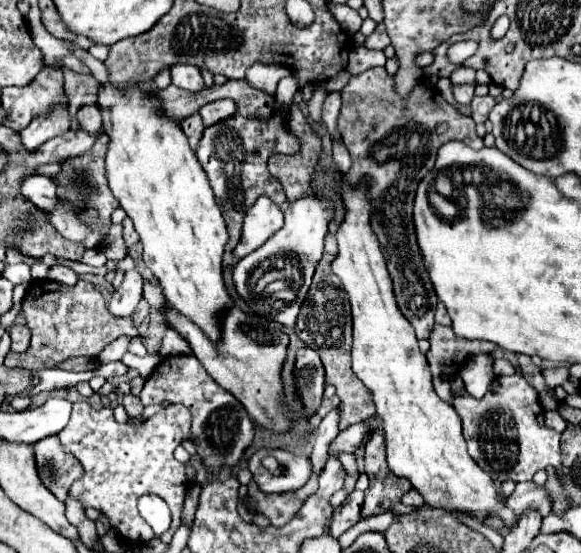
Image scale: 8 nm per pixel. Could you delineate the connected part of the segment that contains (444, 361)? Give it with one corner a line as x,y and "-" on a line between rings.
435,324
429,342
431,348
427,352
427,360
431,374
443,378
455,378
459,364
469,354
491,354
497,348
493,342
459,338
449,326
441,326
441,324

